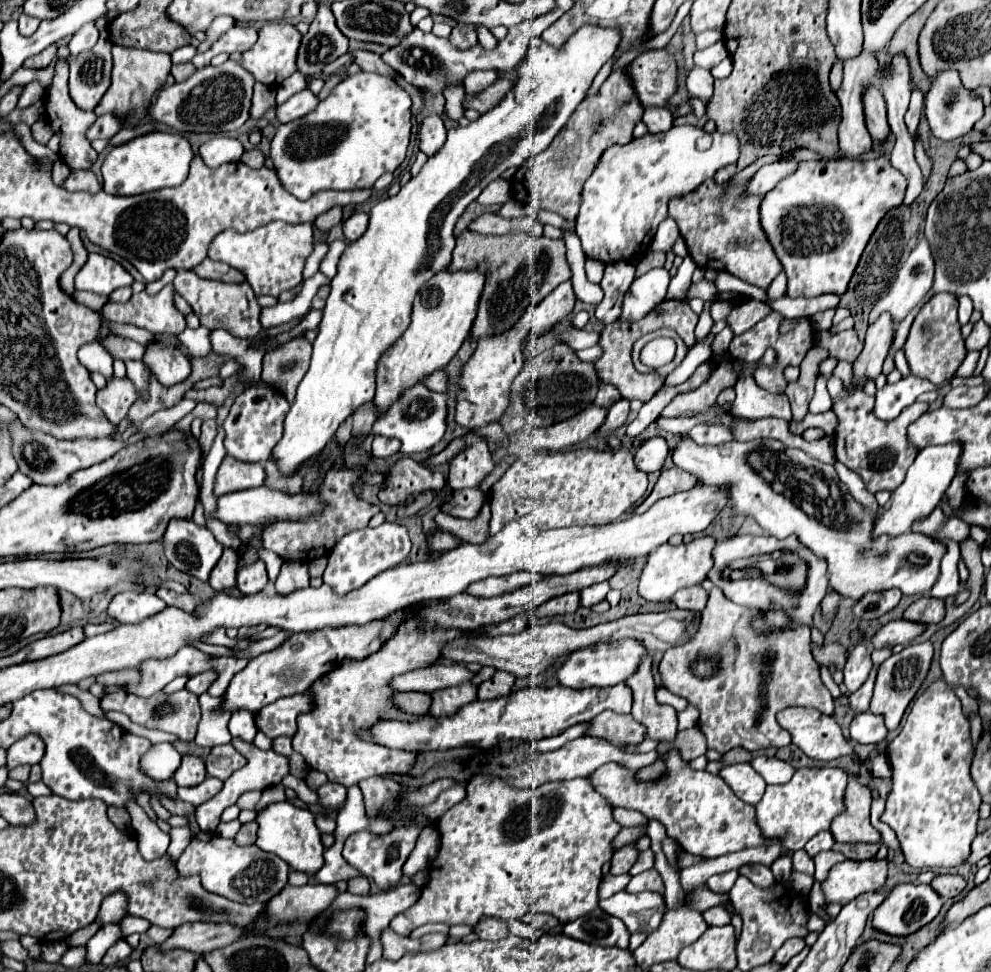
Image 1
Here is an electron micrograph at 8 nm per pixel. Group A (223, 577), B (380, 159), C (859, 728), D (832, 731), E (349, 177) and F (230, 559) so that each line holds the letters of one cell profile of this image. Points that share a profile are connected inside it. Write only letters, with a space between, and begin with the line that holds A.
A F
B E
C
D

